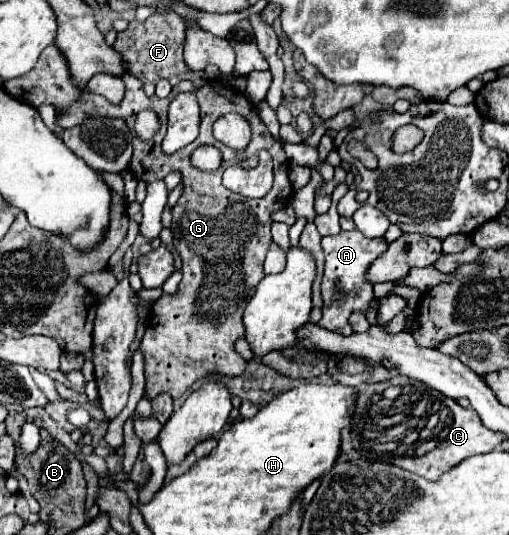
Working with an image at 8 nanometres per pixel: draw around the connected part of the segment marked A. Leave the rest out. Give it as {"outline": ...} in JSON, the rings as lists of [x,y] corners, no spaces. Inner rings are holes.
{"outline":[[[358,230],[340,232],[336,236],[322,238],[326,266],[322,278],[322,320],[318,322],[318,326],[346,336],[354,332],[348,322],[350,314],[354,312],[366,314],[370,310],[370,302],[374,300],[374,290],[372,290],[374,284],[366,280],[368,266],[372,266],[372,262],[380,258],[384,250],[388,250],[388,244],[390,242],[386,238],[364,238],[364,234],[360,234]]]}

